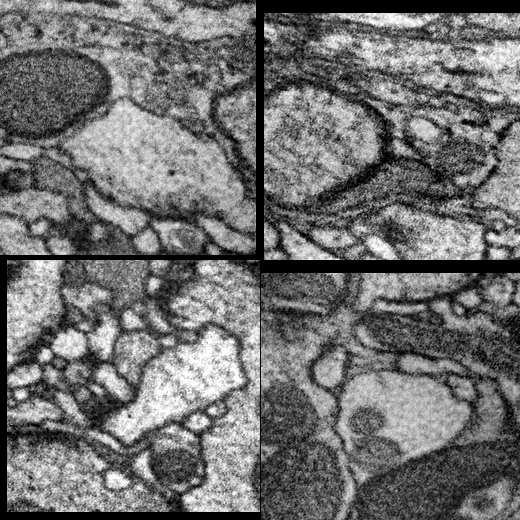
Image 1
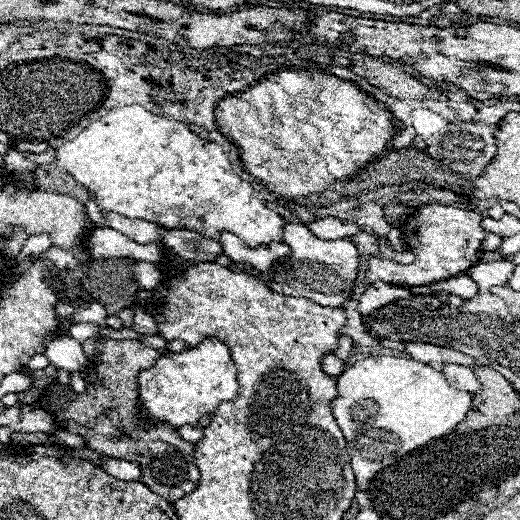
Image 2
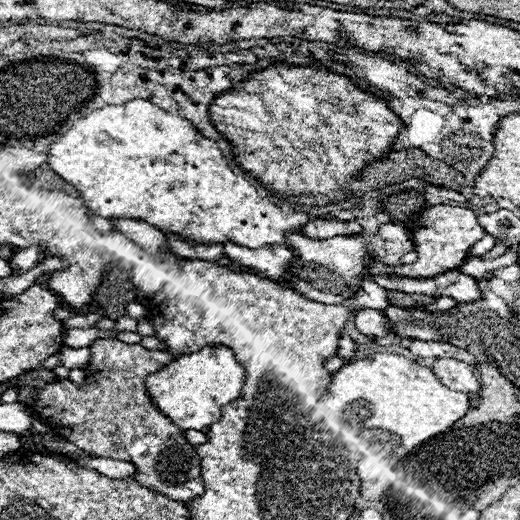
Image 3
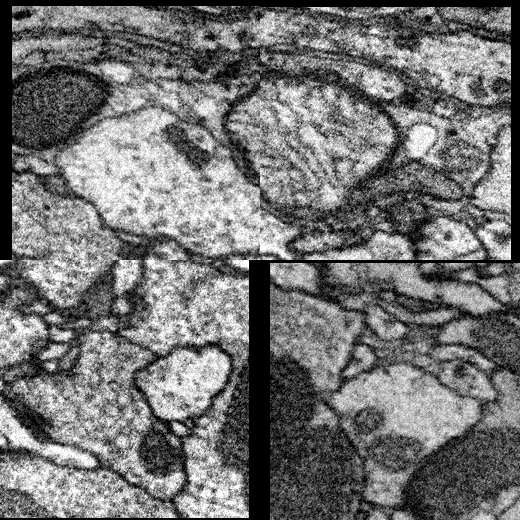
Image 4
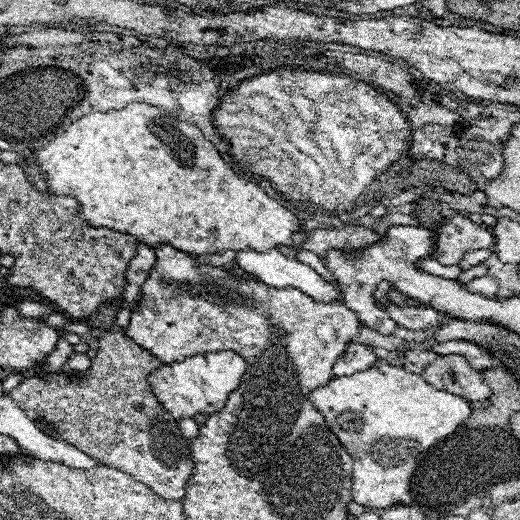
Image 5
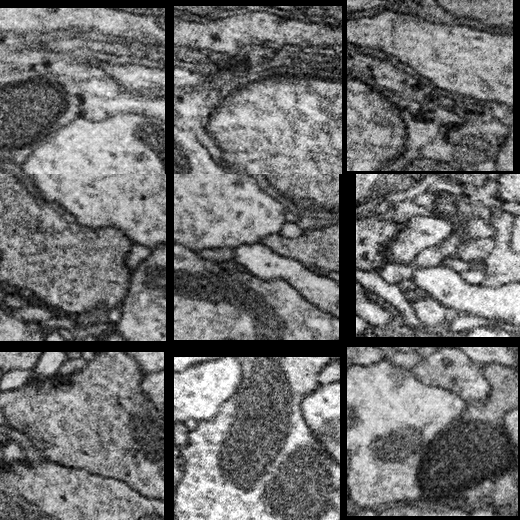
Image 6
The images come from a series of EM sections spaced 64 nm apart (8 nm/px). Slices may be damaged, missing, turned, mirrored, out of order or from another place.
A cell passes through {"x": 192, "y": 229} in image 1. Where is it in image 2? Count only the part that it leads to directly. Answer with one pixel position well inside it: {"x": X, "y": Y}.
{"x": 190, "y": 245}

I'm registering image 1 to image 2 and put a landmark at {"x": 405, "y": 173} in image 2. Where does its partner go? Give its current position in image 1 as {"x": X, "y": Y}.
{"x": 409, "y": 186}

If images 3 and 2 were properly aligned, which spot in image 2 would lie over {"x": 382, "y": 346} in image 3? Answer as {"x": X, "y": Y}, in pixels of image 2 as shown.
{"x": 386, "y": 349}

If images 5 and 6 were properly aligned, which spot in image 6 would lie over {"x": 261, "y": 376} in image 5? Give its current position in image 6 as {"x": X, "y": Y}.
{"x": 254, "y": 386}

